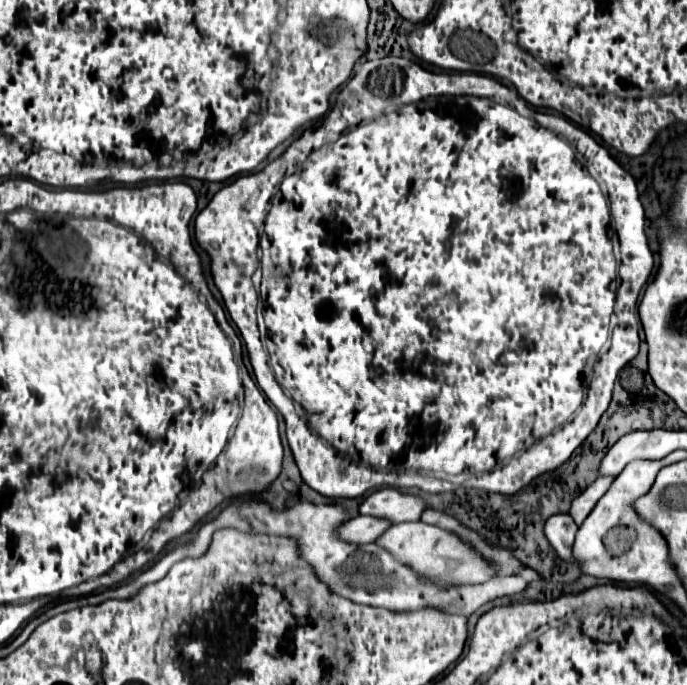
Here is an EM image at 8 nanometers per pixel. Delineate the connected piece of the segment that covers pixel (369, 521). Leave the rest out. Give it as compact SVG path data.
M357 516L347 520L339 530L339 538L351 542L351 544L367 544L367 542L375 542L387 528L391 526L391 522L387 522L385 518L369 518L369 516Z

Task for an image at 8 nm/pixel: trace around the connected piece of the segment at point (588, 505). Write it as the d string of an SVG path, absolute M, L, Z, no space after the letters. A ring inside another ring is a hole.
M599 476L591 486L587 486L587 488L573 500L569 514L573 516L573 520L575 520L577 526L581 526L583 520L591 514L591 510L595 508L595 504L599 502L599 498L609 490L609 486L611 486L613 480L615 480L613 476Z

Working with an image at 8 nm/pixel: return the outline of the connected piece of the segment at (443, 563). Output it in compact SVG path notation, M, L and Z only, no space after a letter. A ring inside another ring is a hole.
M403 522L393 524L379 540L379 546L389 550L399 562L413 566L419 574L429 576L437 586L451 586L451 584L479 584L493 578L497 572L495 564L483 558L473 550L471 544L463 542L455 532L441 530L437 526L417 522Z

